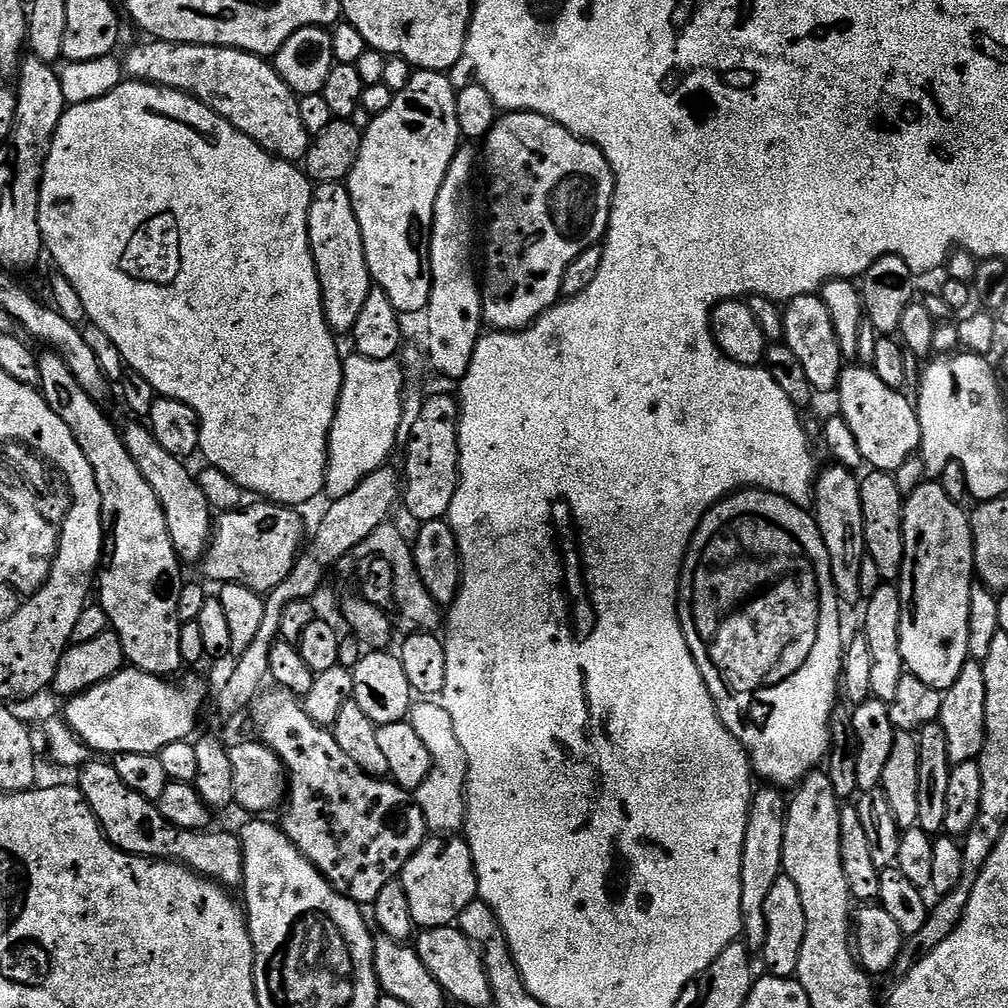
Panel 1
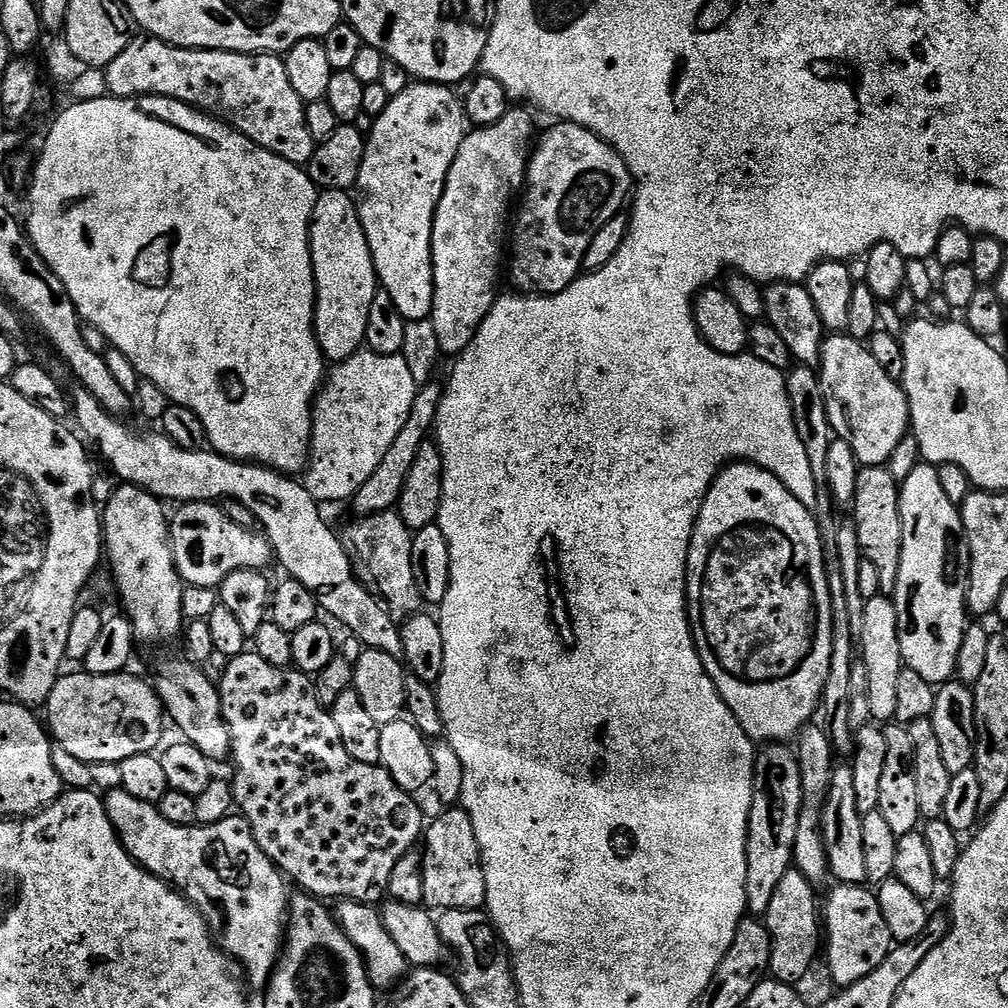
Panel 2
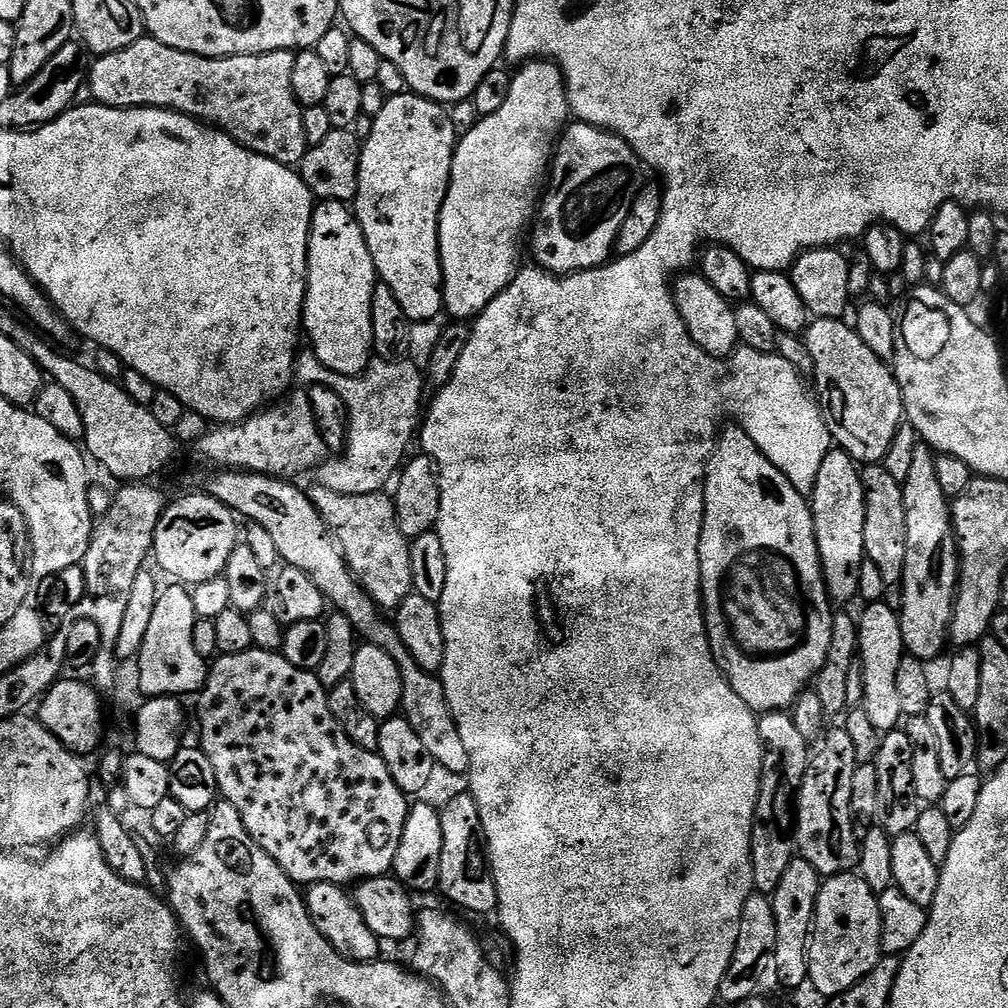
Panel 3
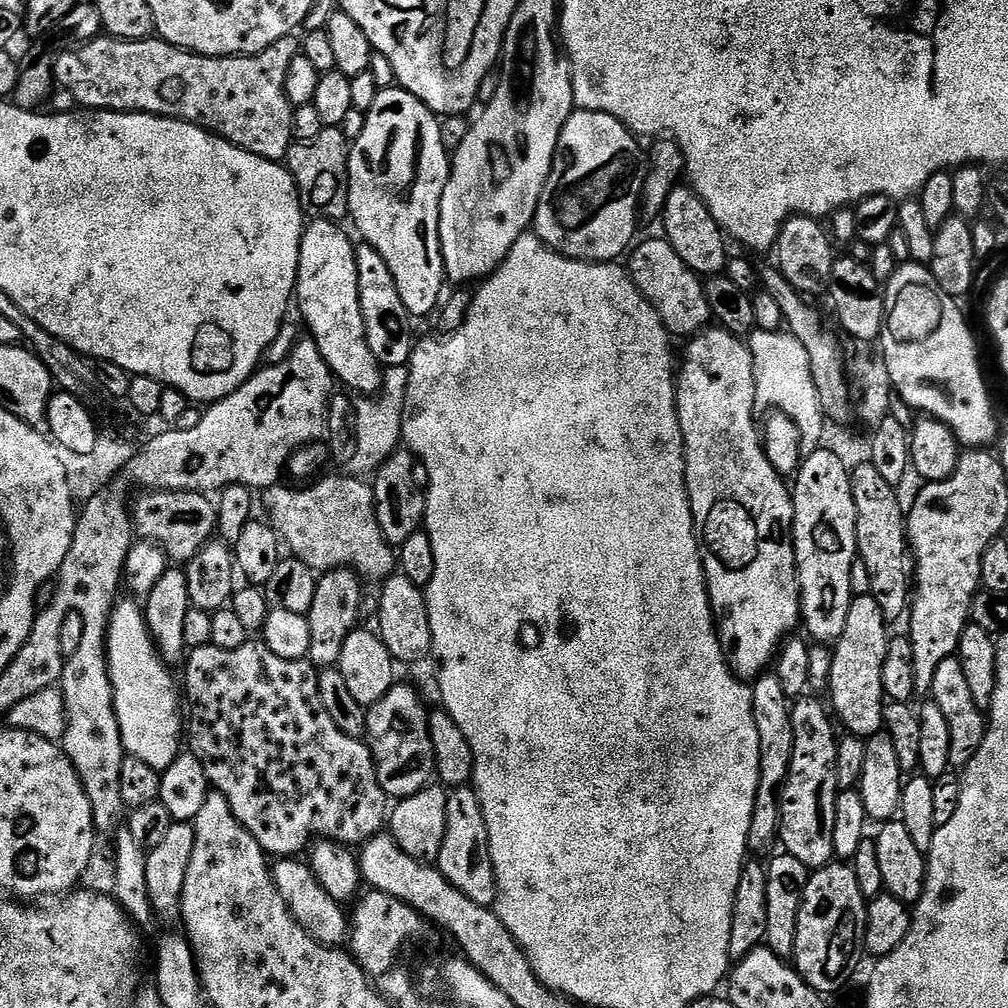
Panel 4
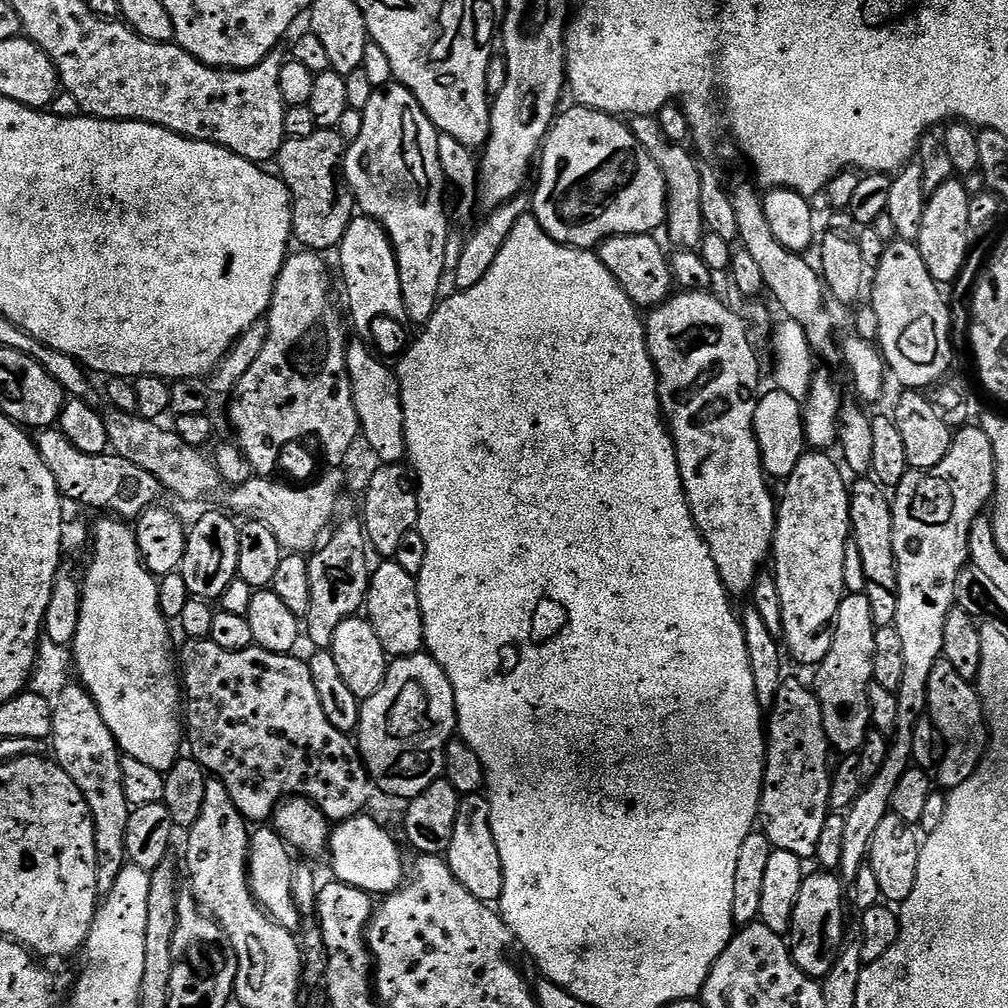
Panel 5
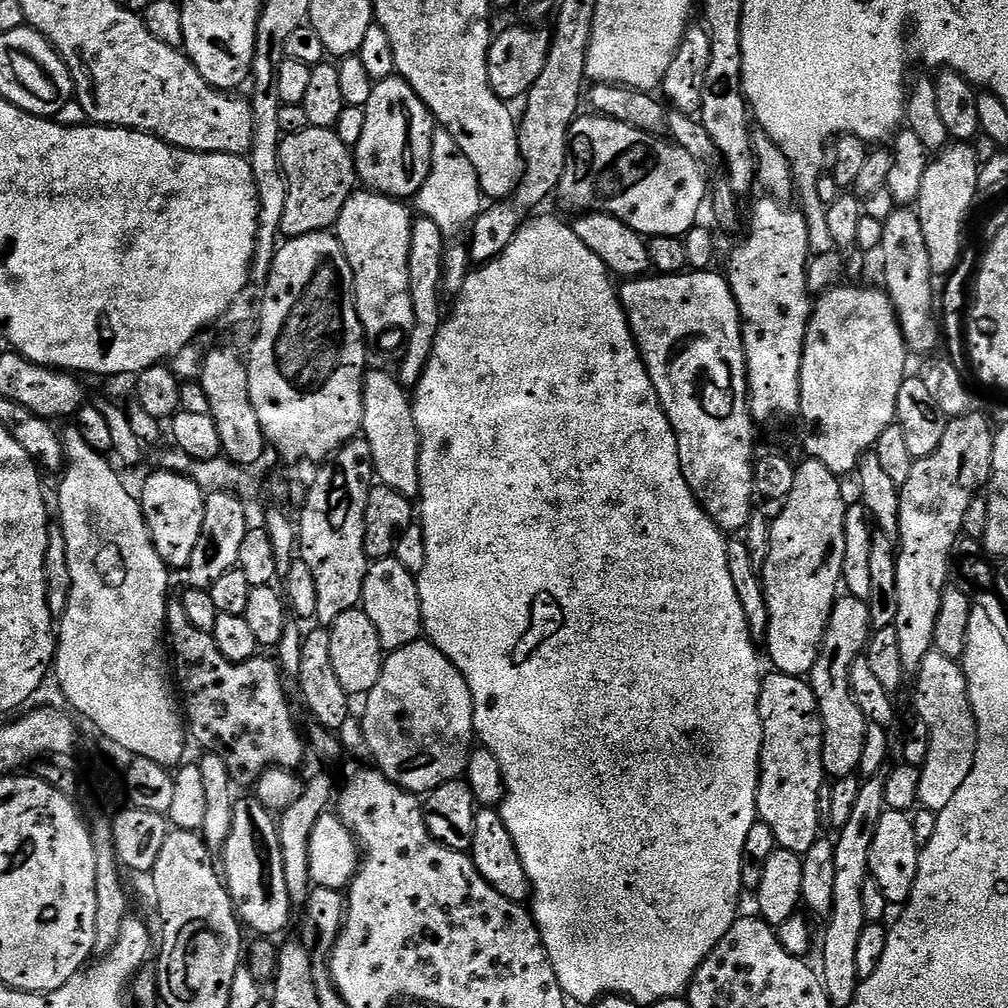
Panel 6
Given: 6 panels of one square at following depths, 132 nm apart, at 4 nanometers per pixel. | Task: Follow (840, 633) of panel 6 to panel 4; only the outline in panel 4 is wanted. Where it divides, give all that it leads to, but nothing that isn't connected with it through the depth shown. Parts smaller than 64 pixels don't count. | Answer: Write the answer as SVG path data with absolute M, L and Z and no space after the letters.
M870 594L857 595L846 614L846 630L842 630L834 644L836 653L832 656L832 673L828 676L828 688L832 691L830 708L835 719L840 724L844 723L851 735L861 738L874 736L885 727L886 697L882 686L882 662L886 658L890 639L887 627L889 625L876 599Z

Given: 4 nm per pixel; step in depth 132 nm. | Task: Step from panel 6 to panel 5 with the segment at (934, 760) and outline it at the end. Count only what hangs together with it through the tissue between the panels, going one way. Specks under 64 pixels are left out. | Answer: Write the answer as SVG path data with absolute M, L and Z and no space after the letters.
M943 658L935 663L928 682L928 712L930 718L938 729L939 739L942 741L942 755L938 760L938 784L944 790L951 790L962 785L975 772L980 760L985 753L986 741L989 739L988 726L984 715L983 701L979 696L979 691L960 673L956 672L953 664Z

